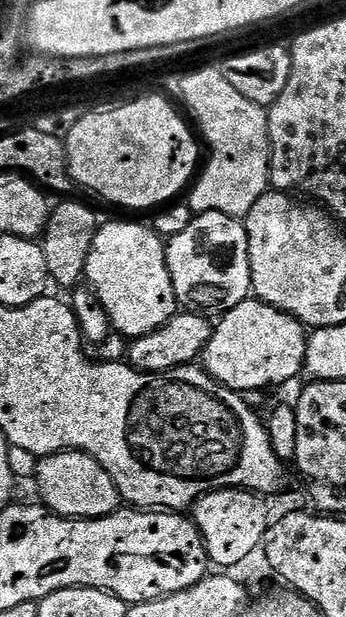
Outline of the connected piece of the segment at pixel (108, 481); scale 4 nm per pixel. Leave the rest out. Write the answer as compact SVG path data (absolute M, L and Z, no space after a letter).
M63 450L57 454L45 454L39 459L36 466L36 486L40 489L39 501L51 513L62 518L101 518L107 514L121 509L122 499L120 489L114 484L110 472L98 464L88 454L83 454L81 450Z

